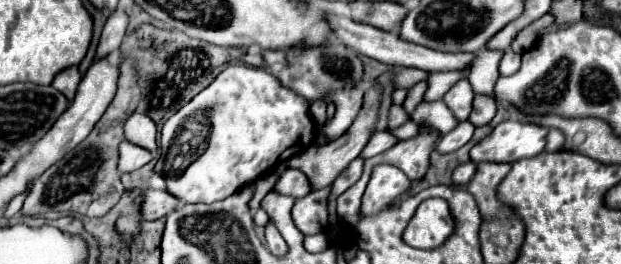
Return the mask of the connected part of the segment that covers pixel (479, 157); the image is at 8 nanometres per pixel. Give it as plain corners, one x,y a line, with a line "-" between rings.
508,119
502,121
488,137
484,137
470,149
470,159
474,163
514,163
524,157
534,157
544,151
546,135
546,127

